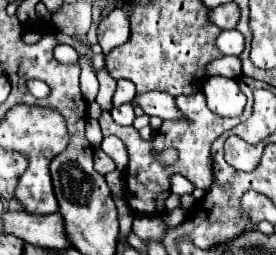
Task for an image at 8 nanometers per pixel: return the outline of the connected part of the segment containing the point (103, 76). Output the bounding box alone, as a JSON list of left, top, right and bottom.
[97,67,117,109]

